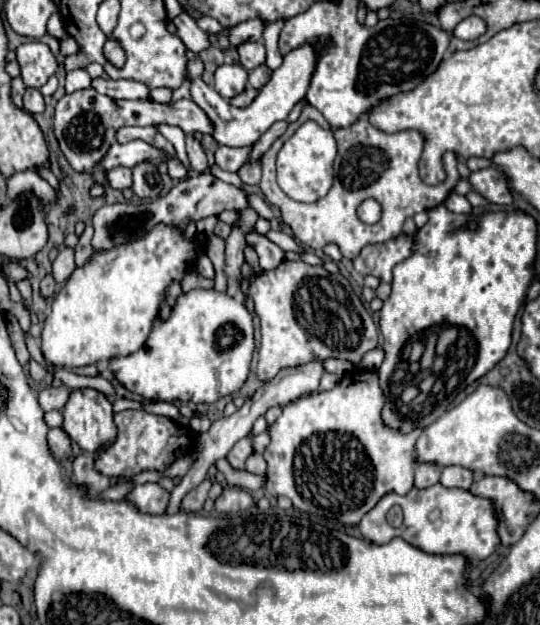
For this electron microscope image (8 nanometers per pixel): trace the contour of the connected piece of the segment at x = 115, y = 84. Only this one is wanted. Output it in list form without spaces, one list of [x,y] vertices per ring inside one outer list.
[[[97,77],[91,81],[91,87],[97,93],[109,95],[111,99],[149,99],[149,87],[143,83],[135,83],[131,79],[113,81],[113,79]]]

